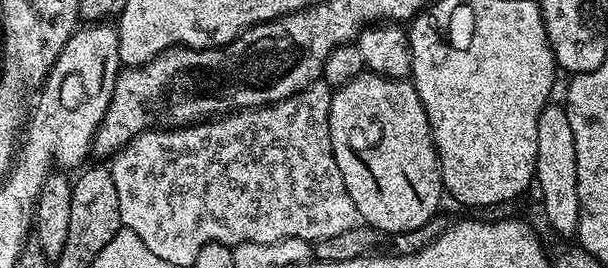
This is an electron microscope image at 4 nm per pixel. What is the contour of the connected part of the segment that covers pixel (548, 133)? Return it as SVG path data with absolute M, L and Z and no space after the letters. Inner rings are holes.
M548 104L540 112L540 120L536 124L536 164L534 165L534 177L536 179L536 190L542 193L542 210L546 213L546 218L550 221L550 226L558 234L573 235L578 228L578 185L576 184L576 140L572 140L572 124L568 124L568 116L566 115L565 105Z

